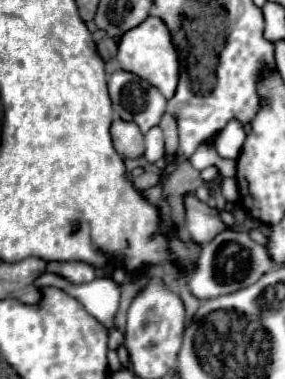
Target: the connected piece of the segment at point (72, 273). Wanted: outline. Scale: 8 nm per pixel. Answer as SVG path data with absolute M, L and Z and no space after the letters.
M51 261L45 265L47 273L55 273L57 277L69 281L71 285L89 283L95 279L95 267L81 261Z

